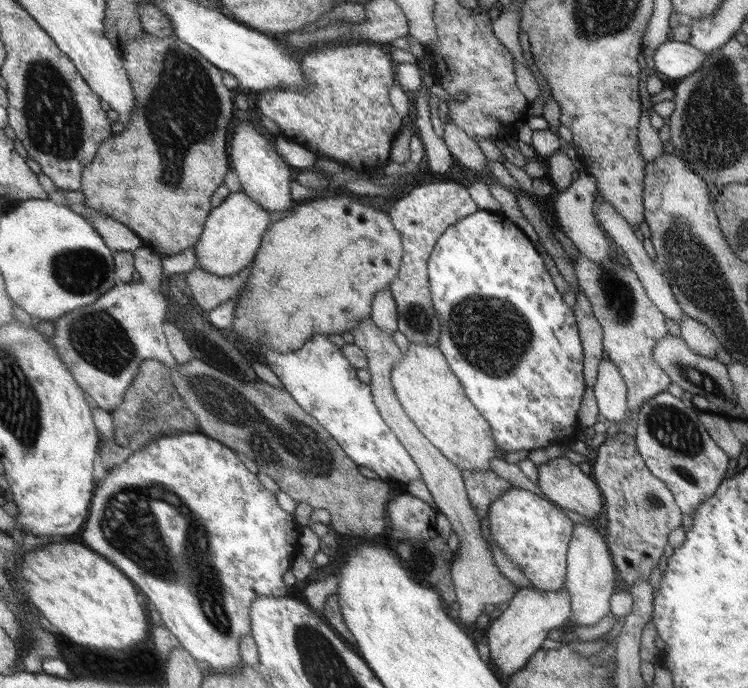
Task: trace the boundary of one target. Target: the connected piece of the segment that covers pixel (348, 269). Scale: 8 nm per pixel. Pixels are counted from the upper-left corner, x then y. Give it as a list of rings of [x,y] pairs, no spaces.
[[[346,195],[298,202],[296,208],[278,218],[263,237],[259,253],[251,265],[246,292],[235,302],[238,308],[235,308],[232,332],[246,342],[248,328],[248,346],[254,352],[258,352],[258,346],[266,346],[274,352],[296,352],[313,332],[324,335],[352,332],[362,320],[371,317],[376,294],[394,283],[404,255],[401,233],[390,214],[374,207],[366,208]]]

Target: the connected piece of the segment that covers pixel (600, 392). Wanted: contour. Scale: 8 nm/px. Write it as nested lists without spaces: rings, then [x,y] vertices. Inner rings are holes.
[[[602,359],[597,371],[594,395],[598,401],[598,411],[605,416],[608,423],[619,423],[630,412],[626,406],[626,385],[619,367],[610,360]]]

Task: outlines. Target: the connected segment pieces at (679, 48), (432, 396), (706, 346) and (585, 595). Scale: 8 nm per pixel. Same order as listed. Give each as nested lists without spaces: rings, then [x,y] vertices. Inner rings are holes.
[[[667,41],[654,53],[654,66],[667,78],[686,79],[706,64],[708,52],[684,42]]]
[[[409,343],[408,351],[396,363],[396,367],[391,368],[391,384],[395,388],[395,393],[399,397],[402,408],[410,419],[415,421],[420,432],[427,437],[429,441],[448,460],[459,465],[462,471],[488,471],[490,470],[490,460],[496,457],[496,438],[494,430],[488,424],[487,419],[472,404],[471,399],[467,396],[466,390],[462,386],[459,378],[455,376],[454,370],[448,364],[443,352],[437,346],[426,343]]]
[[[687,315],[682,316],[679,325],[680,336],[691,347],[692,352],[723,361],[726,365],[732,362],[730,354],[726,352],[726,348],[722,346],[710,328]]]
[[[575,524],[570,550],[567,551],[566,587],[572,596],[572,620],[579,626],[594,626],[610,612],[610,596],[616,588],[617,570],[606,543],[592,526]]]

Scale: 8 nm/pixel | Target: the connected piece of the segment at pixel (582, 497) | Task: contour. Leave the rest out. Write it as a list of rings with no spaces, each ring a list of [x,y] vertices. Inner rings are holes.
[[[565,456],[550,459],[538,465],[538,486],[540,494],[566,510],[572,510],[587,519],[596,519],[604,509],[604,499],[592,475],[586,475],[579,465],[573,464]]]

